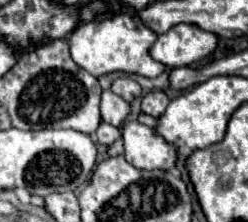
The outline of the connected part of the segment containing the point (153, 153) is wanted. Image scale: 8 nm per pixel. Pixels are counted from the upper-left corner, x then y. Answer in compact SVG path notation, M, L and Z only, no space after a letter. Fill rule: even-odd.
M127 121L121 127L123 157L137 169L171 169L175 165L177 153L169 143L157 139L153 129L141 125L139 121Z

